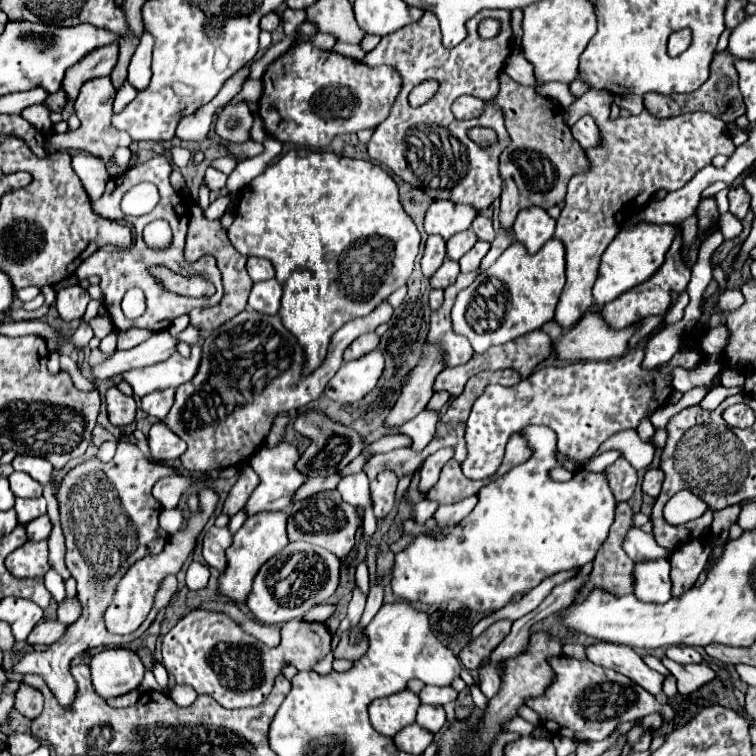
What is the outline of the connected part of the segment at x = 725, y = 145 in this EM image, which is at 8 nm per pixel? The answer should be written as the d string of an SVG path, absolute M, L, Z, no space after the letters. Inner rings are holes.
M588 90L584 96L580 96L576 102L572 102L564 111L565 124L572 127L582 116L591 116L600 126L600 132L604 136L602 144L598 148L588 150L586 154L590 156L592 168L584 174L572 176L568 184L568 194L564 200L562 214L558 216L556 232L554 238L560 238L566 246L566 286L560 294L560 302L556 306L554 322L558 322L564 330L572 328L582 314L592 306L592 286L598 276L598 266L600 266L600 256L608 248L608 244L614 240L618 234L618 224L622 224L628 216L632 216L640 206L644 206L654 192L658 190L680 190L684 184L692 180L692 176L708 166L716 154L734 154L736 146L728 134L728 128L721 118L704 114L704 112L694 112L694 114L682 114L676 118L656 118L650 112L642 112L638 116L630 118L618 118L618 120L608 120L610 118L610 94L608 92L596 92Z

